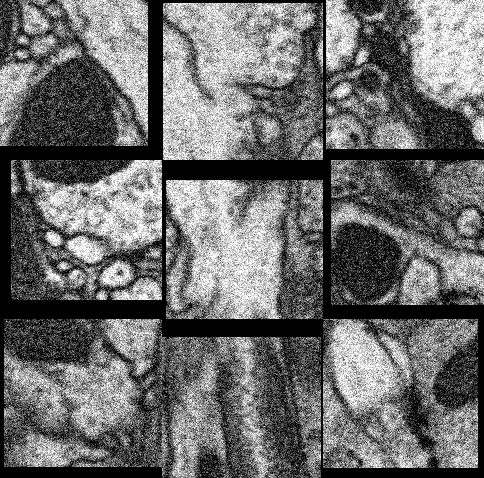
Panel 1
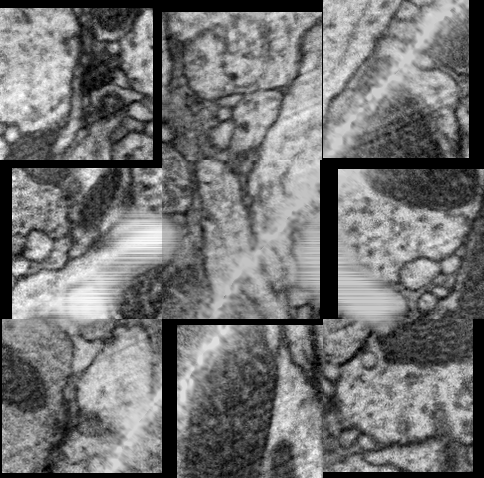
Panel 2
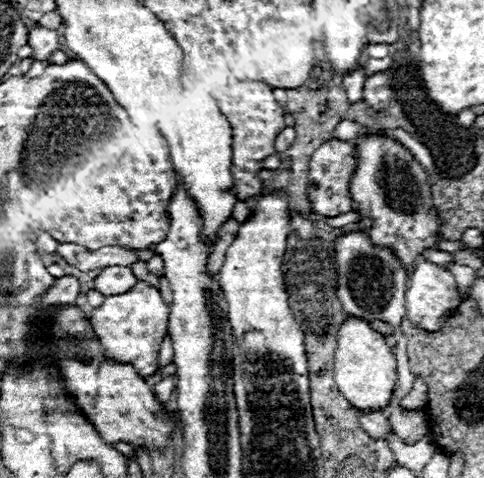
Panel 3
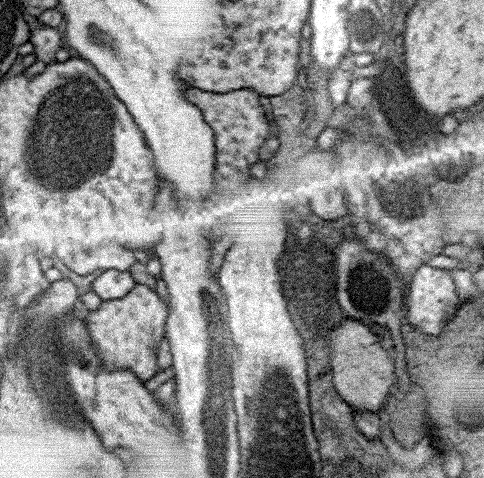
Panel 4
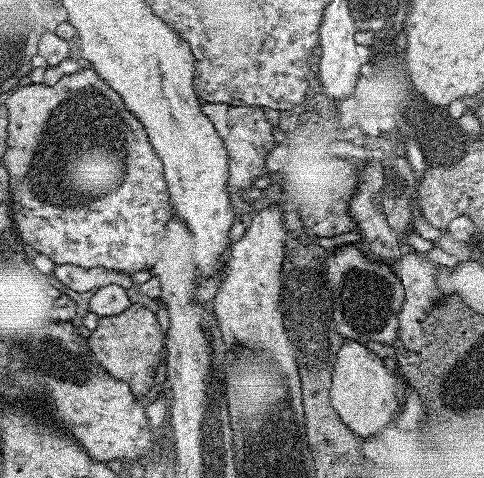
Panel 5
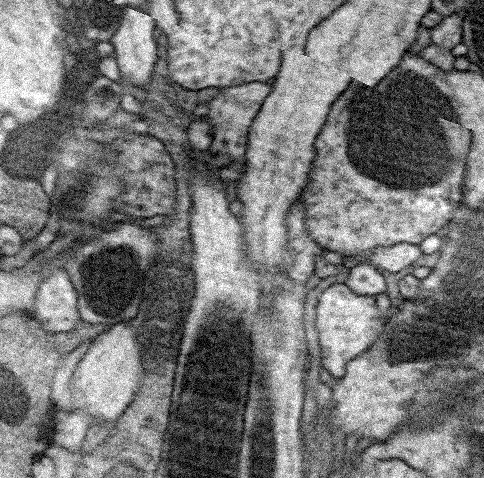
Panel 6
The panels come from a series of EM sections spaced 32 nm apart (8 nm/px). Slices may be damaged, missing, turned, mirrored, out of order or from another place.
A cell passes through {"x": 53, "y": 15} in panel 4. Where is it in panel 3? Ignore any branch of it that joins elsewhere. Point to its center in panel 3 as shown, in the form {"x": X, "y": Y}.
{"x": 52, "y": 20}

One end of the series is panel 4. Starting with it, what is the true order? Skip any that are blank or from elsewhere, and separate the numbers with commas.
4, 3, 5, 6, 1, 2

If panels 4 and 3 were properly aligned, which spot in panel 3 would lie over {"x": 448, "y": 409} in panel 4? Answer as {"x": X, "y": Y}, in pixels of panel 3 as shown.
{"x": 450, "y": 405}

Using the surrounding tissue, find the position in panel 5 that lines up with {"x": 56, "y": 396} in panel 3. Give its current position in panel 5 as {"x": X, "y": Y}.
{"x": 51, "y": 417}

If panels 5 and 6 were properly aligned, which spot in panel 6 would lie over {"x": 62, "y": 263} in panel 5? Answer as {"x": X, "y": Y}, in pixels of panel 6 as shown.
{"x": 413, "y": 243}

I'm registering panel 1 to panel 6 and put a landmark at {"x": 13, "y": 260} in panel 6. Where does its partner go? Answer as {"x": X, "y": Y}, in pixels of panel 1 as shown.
{"x": 464, "y": 242}

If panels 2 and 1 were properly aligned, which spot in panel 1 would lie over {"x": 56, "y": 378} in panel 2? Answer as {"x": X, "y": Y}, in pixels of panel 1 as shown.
{"x": 425, "y": 372}

